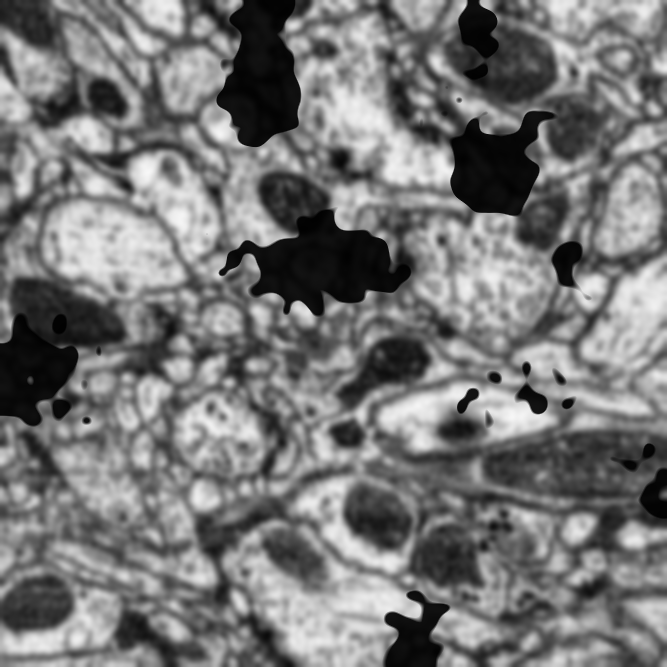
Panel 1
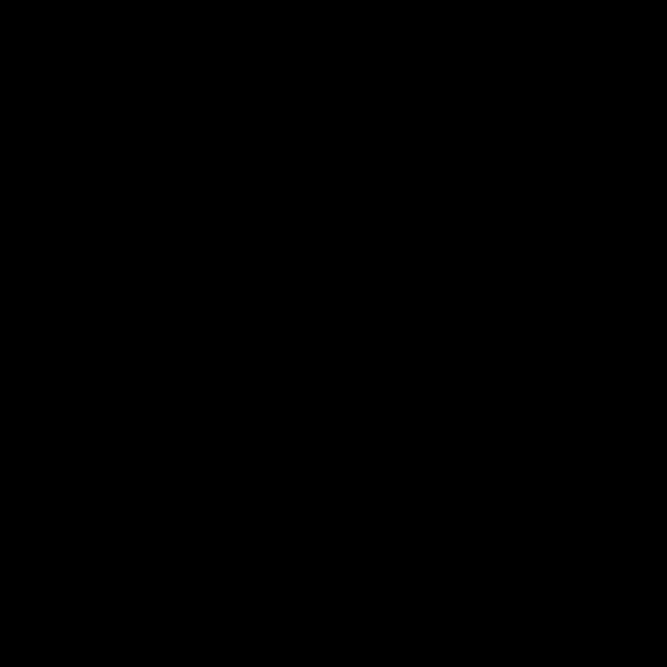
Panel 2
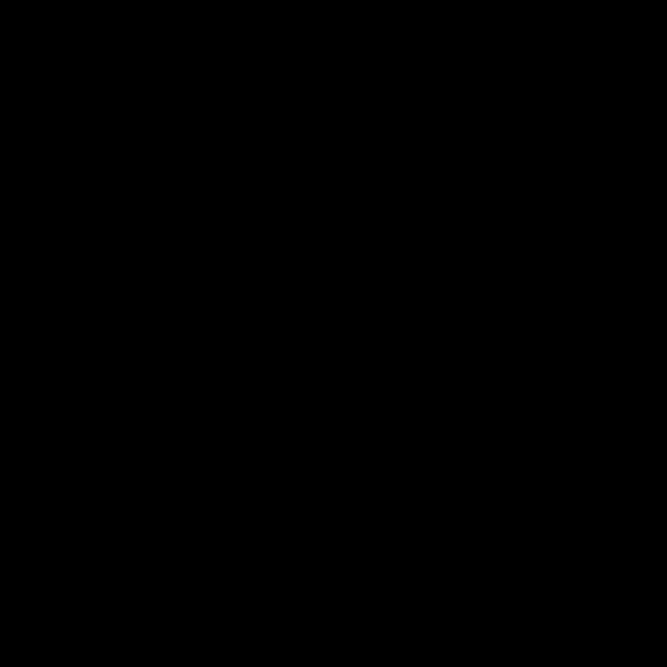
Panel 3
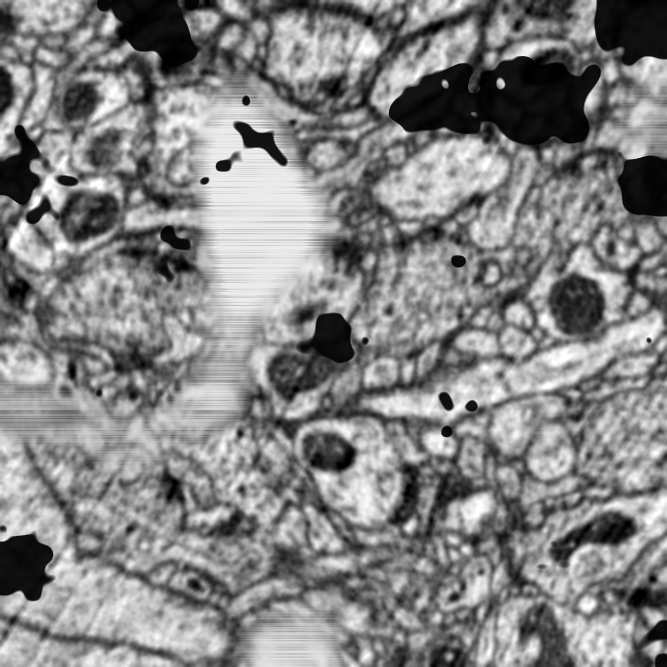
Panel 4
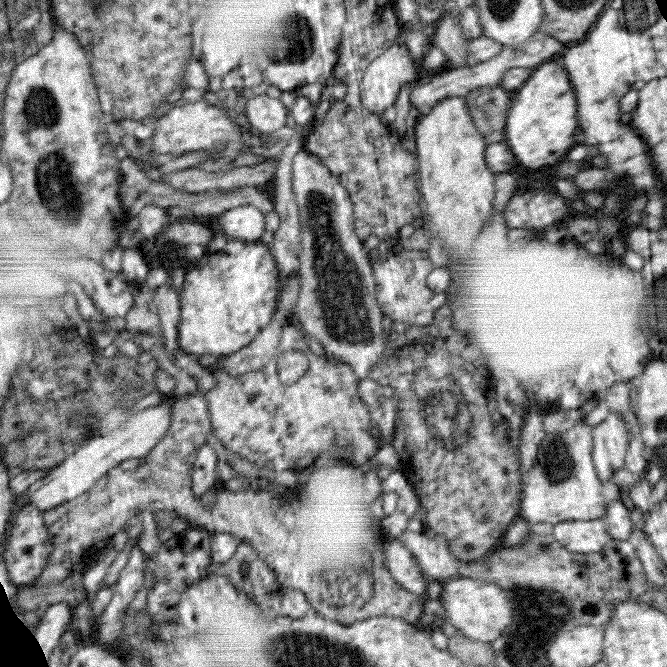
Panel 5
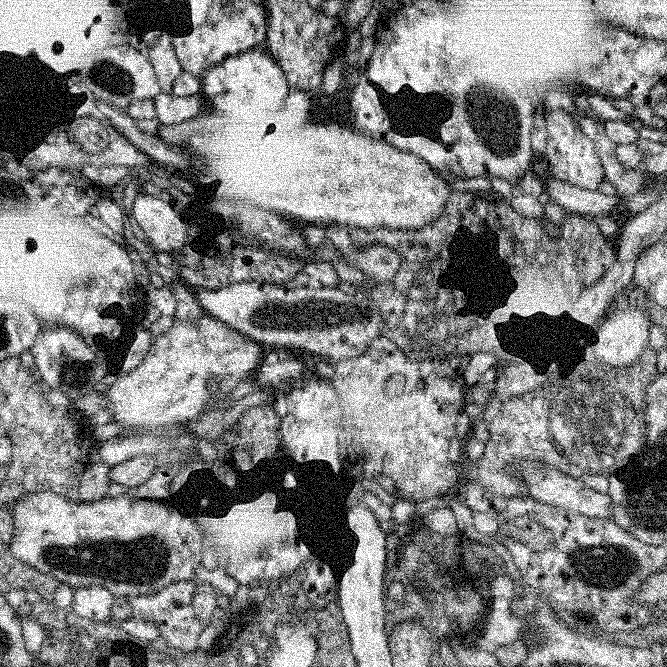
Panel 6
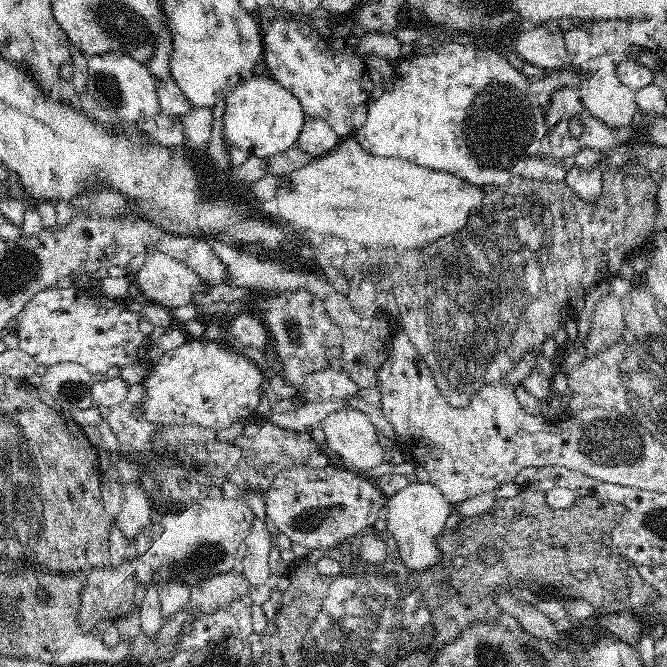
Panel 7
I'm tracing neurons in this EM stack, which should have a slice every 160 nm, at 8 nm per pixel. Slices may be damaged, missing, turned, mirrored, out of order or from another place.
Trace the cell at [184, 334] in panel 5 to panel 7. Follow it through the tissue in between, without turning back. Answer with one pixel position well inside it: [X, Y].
[350, 433]

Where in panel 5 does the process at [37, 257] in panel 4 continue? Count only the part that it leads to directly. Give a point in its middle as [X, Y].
[585, 537]

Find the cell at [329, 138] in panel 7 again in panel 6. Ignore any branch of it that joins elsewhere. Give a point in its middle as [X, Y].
[297, 109]

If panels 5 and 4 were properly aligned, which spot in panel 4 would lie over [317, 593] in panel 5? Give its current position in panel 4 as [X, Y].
[82, 515]

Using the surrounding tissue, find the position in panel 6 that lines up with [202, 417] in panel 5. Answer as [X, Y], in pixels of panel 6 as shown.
[375, 502]

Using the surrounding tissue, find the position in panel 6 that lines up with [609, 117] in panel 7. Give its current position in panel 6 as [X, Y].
[578, 163]

